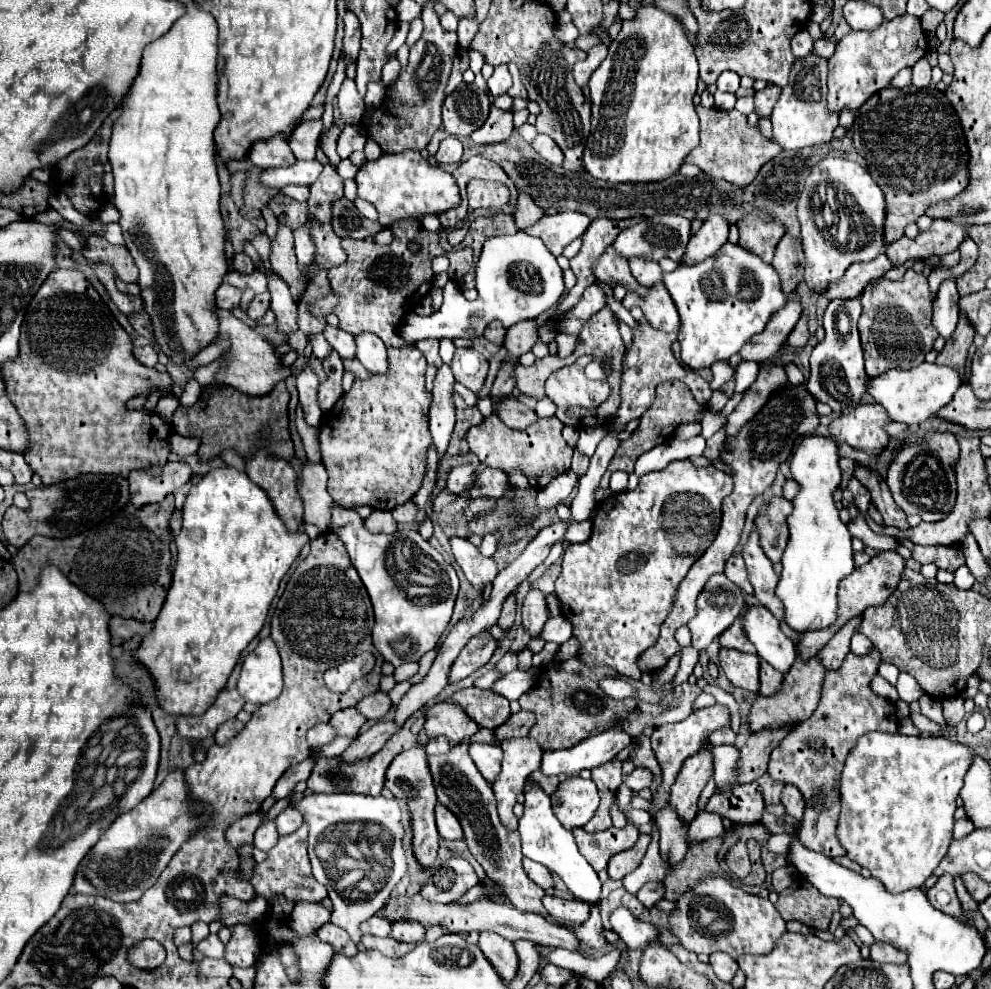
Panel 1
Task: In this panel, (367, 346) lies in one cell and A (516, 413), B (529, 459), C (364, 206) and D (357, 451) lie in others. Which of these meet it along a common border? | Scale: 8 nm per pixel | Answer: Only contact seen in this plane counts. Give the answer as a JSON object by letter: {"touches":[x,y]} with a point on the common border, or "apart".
{"A":"apart","B":"apart","C":"apart","D":{"touches":[387,368]}}

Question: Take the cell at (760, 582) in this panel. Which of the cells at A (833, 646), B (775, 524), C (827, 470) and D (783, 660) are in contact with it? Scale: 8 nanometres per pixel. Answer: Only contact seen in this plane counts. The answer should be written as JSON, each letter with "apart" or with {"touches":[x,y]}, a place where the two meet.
{"A":"apart","B":{"touches":[760,544]},"C":{"touches":[778,597]},"D":{"touches":[770,611]}}

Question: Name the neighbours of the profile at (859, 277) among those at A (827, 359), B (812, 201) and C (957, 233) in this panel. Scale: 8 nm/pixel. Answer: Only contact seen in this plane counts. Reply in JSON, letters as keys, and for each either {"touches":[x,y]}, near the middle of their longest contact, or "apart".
{"A":{"touches":[845,298]},"B":{"touches":[847,270]},"C":{"touches":[890,259]}}

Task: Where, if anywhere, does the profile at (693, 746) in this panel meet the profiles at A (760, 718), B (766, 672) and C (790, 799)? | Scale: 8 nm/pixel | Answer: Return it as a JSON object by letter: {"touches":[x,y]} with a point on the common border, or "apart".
{"A":"apart","B":"apart","C":"apart"}

